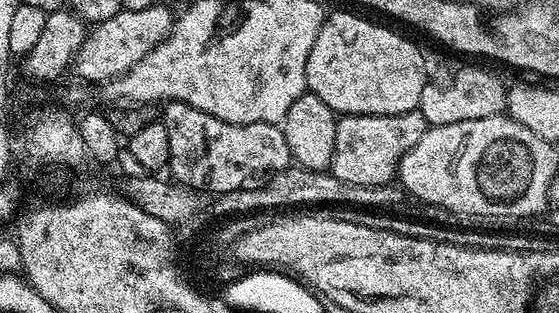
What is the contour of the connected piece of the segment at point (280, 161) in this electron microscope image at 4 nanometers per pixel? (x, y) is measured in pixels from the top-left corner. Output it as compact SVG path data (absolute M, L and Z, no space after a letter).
M188 111L185 114L185 117L180 117L176 121L176 133L174 129L168 134L169 157L166 164L168 169L172 168L171 176L181 185L187 185L201 194L204 192L219 195L233 192L235 189L244 189L246 183L252 181L251 177L256 177L259 173L271 175L287 170L293 164L286 147L284 132L279 124L263 121L239 125L211 117L208 113Z

